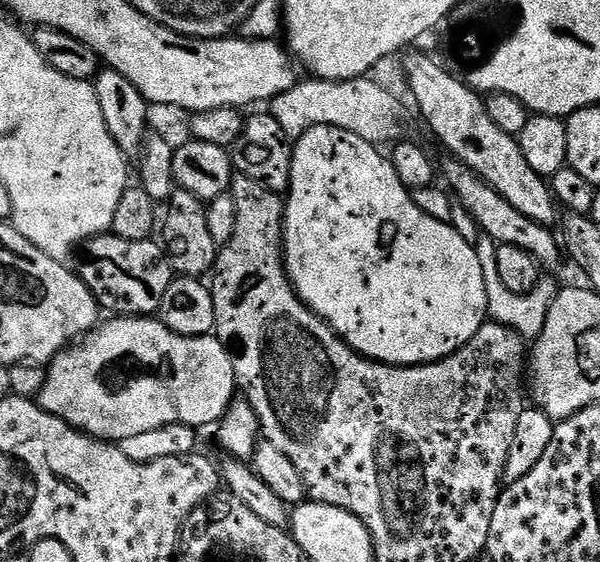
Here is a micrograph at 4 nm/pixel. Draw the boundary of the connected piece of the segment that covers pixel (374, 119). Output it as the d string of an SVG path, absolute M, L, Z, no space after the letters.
M373 77L341 81L307 79L297 81L294 87L276 96L268 106L269 113L291 141L299 140L320 125L349 130L377 146L385 146L388 142L394 144L407 137L405 106L388 89L372 80Z

